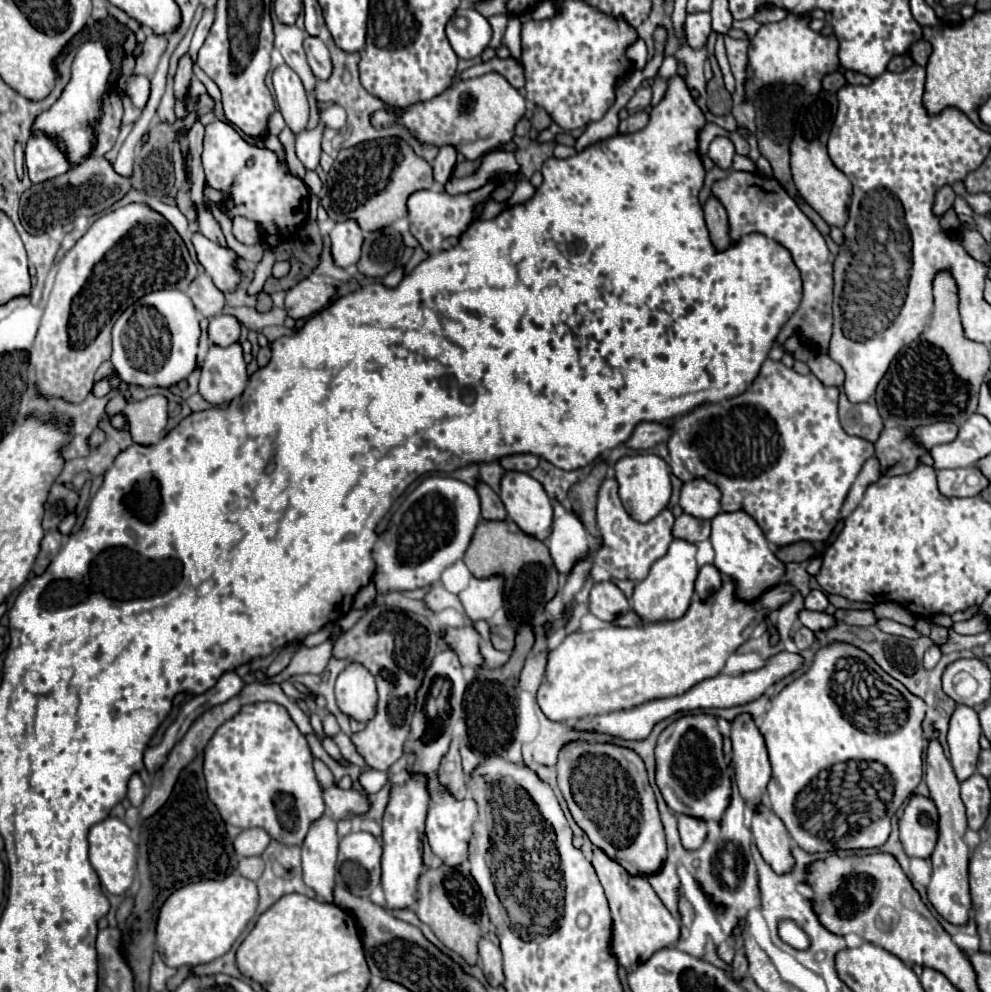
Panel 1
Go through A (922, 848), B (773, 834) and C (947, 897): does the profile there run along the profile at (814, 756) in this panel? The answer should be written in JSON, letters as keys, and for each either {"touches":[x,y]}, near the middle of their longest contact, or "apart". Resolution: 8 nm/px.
{"A":{"touches":[907,801]},"B":{"touches":[781,821]},"C":{"touches":[924,757]}}

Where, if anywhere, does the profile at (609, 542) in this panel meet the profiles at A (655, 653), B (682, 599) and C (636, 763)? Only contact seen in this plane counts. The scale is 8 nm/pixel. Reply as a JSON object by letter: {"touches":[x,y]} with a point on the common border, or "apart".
{"A":"apart","B":{"touches":[656,560]},"C":"apart"}

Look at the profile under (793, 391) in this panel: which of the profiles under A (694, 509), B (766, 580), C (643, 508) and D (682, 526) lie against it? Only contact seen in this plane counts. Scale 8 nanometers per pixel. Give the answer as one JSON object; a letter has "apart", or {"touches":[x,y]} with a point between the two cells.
{"A":{"touches":[712,484]},"B":{"touches":[756,524]},"C":{"touches":[669,468]},"D":"apart"}

